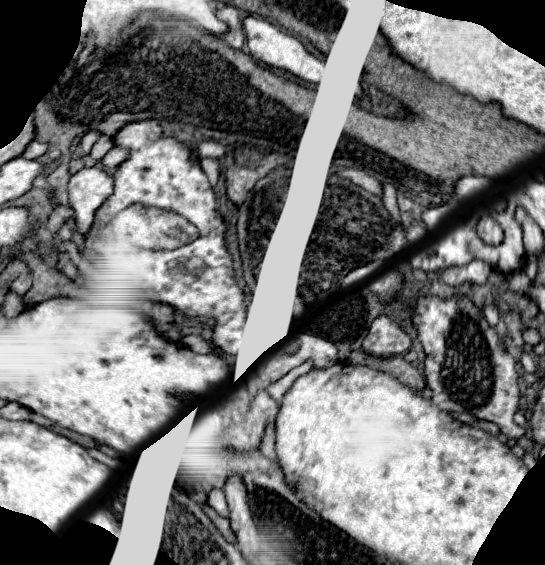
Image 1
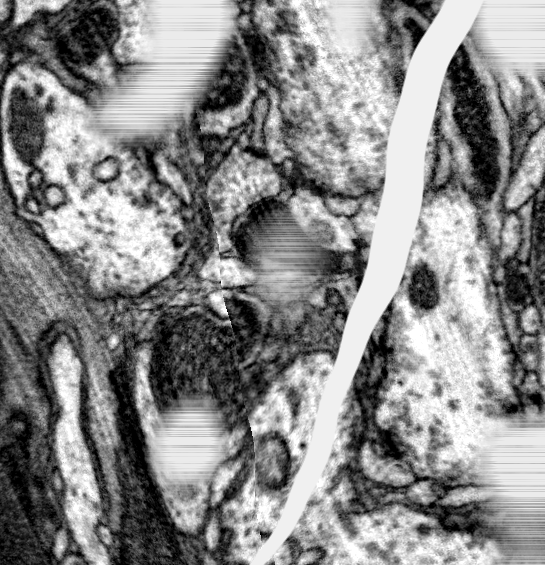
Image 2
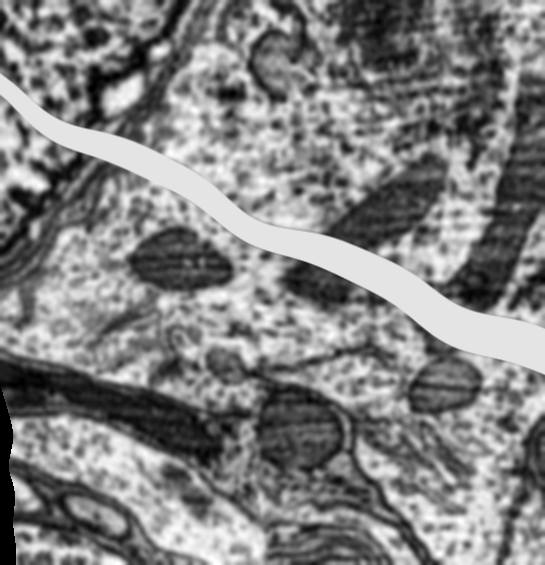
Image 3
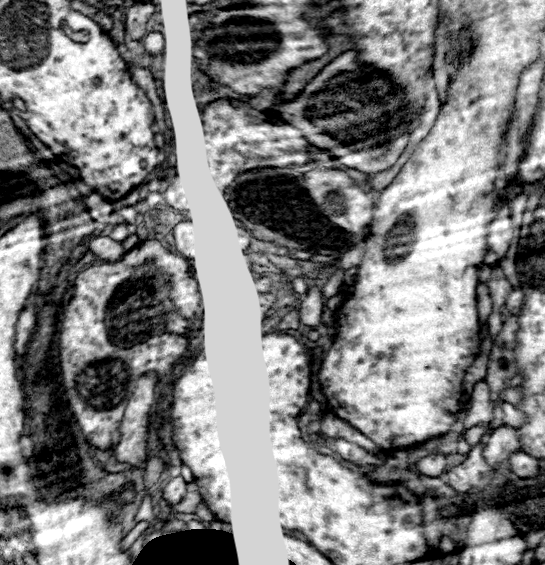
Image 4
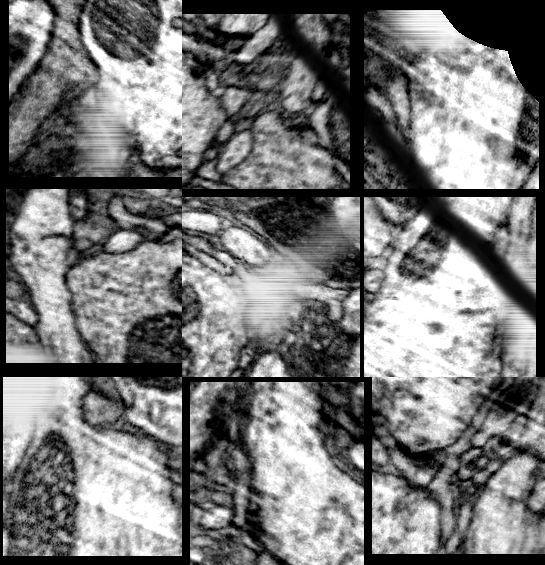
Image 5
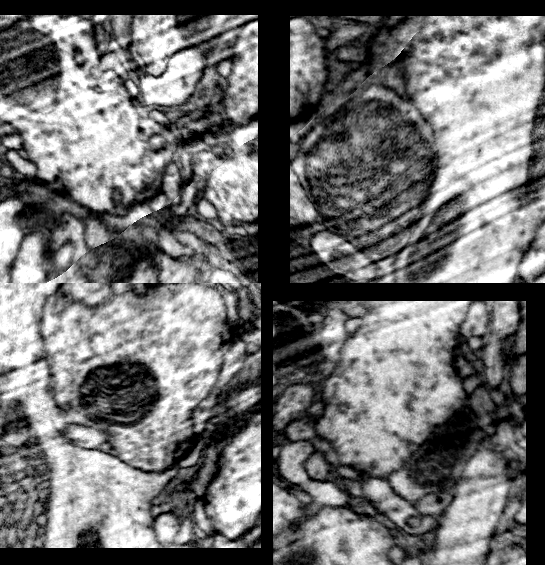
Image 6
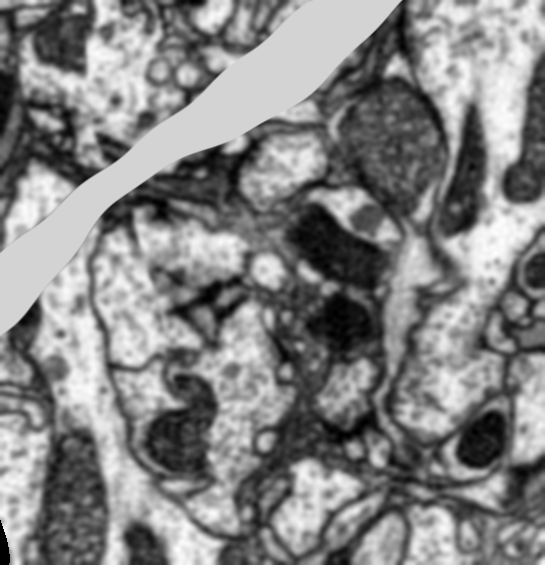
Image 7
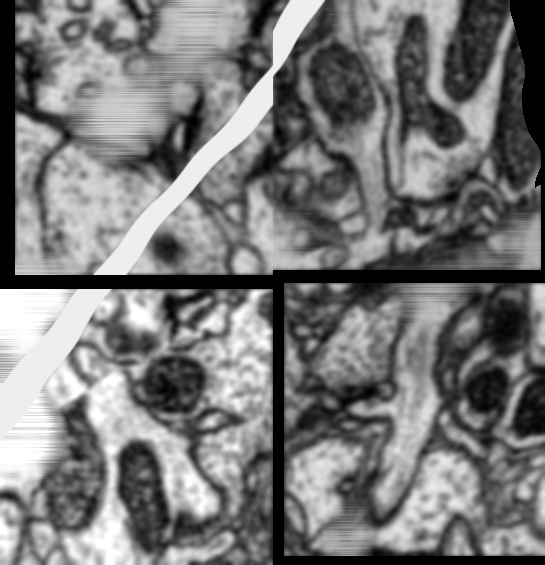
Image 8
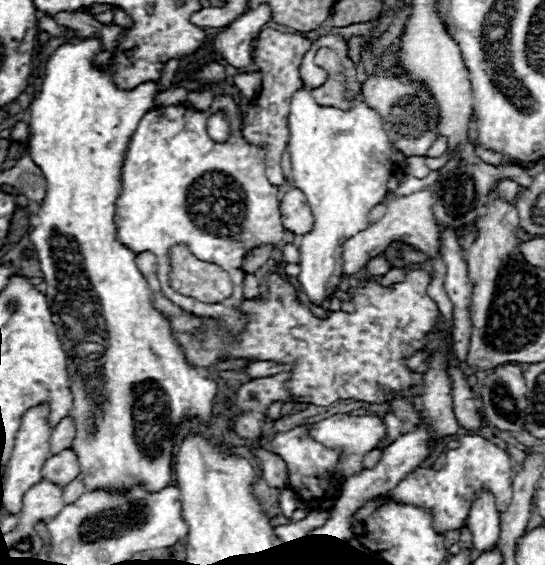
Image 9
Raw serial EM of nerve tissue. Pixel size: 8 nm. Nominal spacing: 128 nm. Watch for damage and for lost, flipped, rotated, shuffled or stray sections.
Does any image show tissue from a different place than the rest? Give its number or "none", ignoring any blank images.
3

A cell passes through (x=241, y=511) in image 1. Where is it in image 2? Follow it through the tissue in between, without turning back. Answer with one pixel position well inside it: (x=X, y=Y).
(x=530, y=177)

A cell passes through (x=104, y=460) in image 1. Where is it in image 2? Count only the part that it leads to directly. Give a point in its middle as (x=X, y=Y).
(x=531, y=385)

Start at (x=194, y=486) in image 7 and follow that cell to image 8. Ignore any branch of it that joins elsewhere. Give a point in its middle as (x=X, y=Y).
(x=214, y=420)

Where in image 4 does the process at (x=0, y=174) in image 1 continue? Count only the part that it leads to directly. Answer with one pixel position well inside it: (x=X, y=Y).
(x=303, y=563)

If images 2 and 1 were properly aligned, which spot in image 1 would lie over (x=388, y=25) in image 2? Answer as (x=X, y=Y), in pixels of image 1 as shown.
(x=415, y=557)

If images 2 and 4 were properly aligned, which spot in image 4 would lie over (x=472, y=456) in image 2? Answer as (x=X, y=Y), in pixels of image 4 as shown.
(x=408, y=435)

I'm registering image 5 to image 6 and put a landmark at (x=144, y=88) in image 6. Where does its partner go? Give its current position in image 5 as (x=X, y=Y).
(x=227, y=59)

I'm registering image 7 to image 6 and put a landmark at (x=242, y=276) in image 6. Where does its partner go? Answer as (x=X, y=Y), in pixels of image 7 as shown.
(x=281, y=253)

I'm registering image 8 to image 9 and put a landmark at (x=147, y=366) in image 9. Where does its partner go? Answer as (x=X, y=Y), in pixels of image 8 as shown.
(x=124, y=417)

